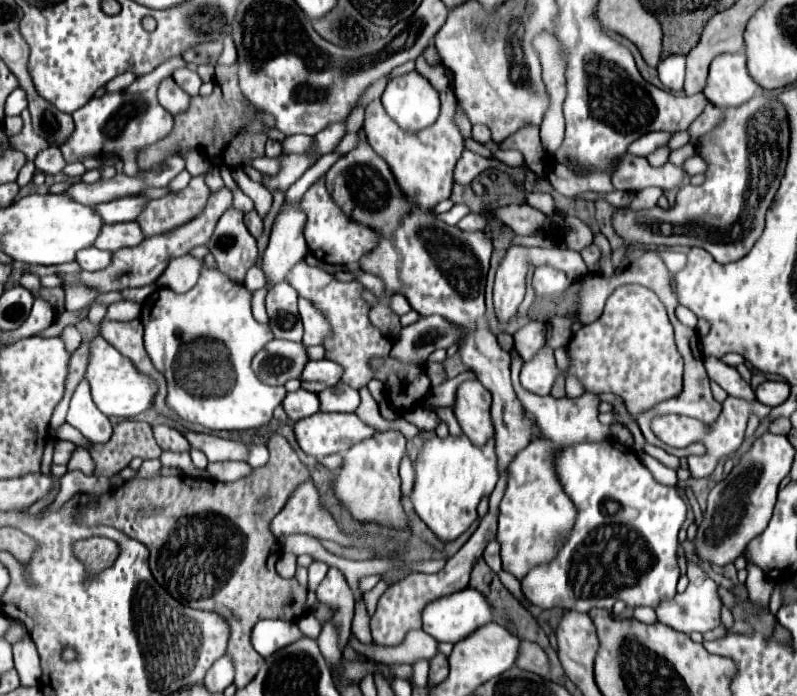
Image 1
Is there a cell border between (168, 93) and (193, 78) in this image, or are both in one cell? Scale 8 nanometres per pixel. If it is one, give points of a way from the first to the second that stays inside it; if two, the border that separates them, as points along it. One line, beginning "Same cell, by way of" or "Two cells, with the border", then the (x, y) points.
Two cells, with the border (173, 77), (173, 80), (179, 85), (179, 88), (181, 88), (181, 90), (184, 90), (189, 96), (192, 97)

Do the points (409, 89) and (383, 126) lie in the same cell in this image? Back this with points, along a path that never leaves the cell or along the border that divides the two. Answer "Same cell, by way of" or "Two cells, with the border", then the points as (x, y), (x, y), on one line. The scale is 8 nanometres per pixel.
Two cells, with the border (380, 99), (389, 116), (401, 128), (404, 128), (404, 131), (416, 133), (416, 131), (422, 131), (423, 128), (431, 127), (434, 123)

